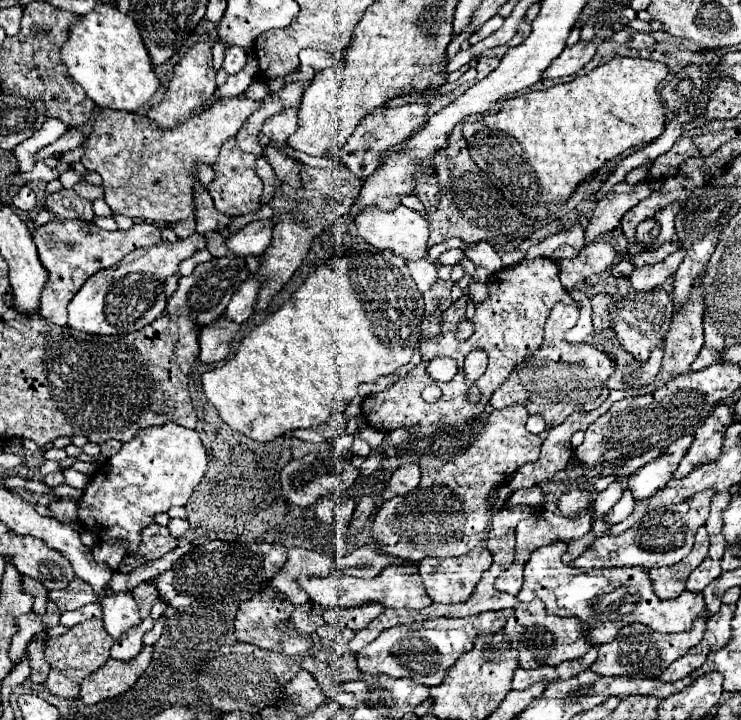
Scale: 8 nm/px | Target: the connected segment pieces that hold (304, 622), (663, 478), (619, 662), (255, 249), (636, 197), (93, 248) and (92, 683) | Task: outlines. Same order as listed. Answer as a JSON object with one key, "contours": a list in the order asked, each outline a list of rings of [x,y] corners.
{"contours":[[[[306,602],[306,604],[298,606],[298,608],[294,610],[294,614],[292,614],[292,624],[294,624],[294,628],[300,630],[300,632],[306,632],[308,636],[314,638],[314,630],[316,630],[318,626],[324,626],[324,624],[326,624],[326,622],[318,616],[320,612],[322,612],[322,606],[312,604],[312,602]]],[[[691,435],[678,438],[674,444],[668,446],[668,450],[664,450],[658,458],[654,458],[652,462],[648,462],[646,466],[638,468],[630,478],[628,478],[628,490],[632,492],[632,496],[636,500],[644,500],[648,496],[652,496],[656,490],[664,488],[664,484],[668,480],[672,480],[680,460],[686,456],[690,444],[692,444]]],[[[698,620],[692,632],[682,634],[658,634],[652,632],[646,624],[634,622],[620,628],[620,634],[614,642],[598,648],[598,660],[590,666],[592,672],[602,676],[630,676],[630,678],[656,678],[668,664],[672,664],[678,656],[684,656],[692,646],[696,646],[704,636],[704,620]]],[[[258,220],[246,224],[242,230],[230,234],[226,238],[226,248],[230,254],[248,258],[248,256],[260,256],[272,238],[272,222],[270,220]]],[[[616,184],[606,198],[602,198],[594,210],[594,216],[590,220],[590,224],[586,226],[586,246],[592,244],[594,240],[598,240],[600,236],[612,232],[618,224],[620,218],[632,208],[636,206],[640,200],[648,198],[652,190],[656,190],[660,184]]],[[[54,220],[38,230],[32,232],[40,262],[44,264],[48,272],[46,286],[40,296],[40,314],[58,324],[64,326],[68,320],[66,306],[72,300],[72,296],[82,288],[84,280],[88,280],[92,274],[96,274],[102,268],[110,268],[116,262],[120,262],[126,254],[134,252],[140,246],[154,246],[162,242],[162,234],[156,226],[150,226],[146,222],[134,224],[130,230],[116,230],[116,232],[106,232],[98,228],[92,222],[86,220]]],[[[144,646],[142,652],[130,660],[108,660],[102,668],[98,668],[92,676],[84,678],[84,684],[80,688],[80,698],[84,704],[96,704],[106,698],[114,698],[122,692],[126,692],[138,678],[140,674],[148,668],[152,660],[152,646]]]]}

